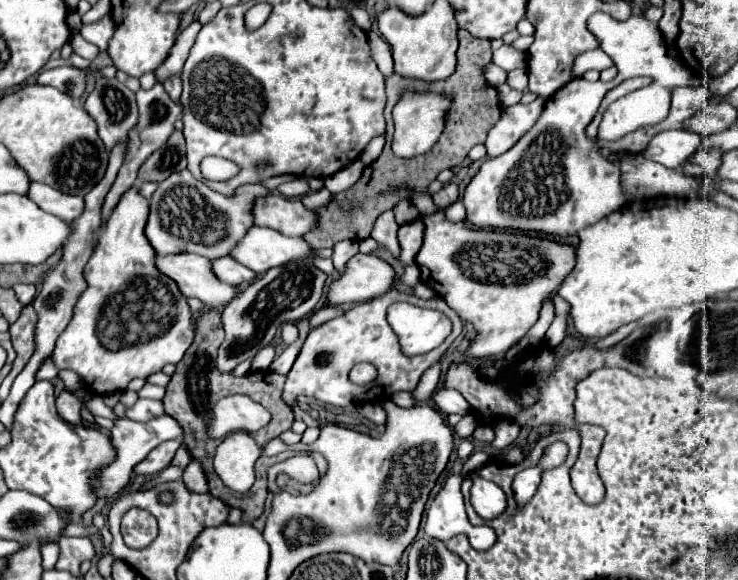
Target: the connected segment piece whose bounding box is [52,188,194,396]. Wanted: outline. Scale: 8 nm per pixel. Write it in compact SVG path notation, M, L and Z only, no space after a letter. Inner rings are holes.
M138 188L124 192L124 198L120 198L118 206L112 210L110 218L100 230L98 244L84 268L88 288L74 308L72 322L56 340L52 362L58 370L76 372L92 394L104 396L122 392L126 390L130 380L148 378L150 374L160 372L166 364L178 364L194 338L188 298L178 290L174 280L168 280L168 276L164 276L156 268L156 250L152 248L152 244L148 244L148 238L144 234L148 212L150 202L138 192Z

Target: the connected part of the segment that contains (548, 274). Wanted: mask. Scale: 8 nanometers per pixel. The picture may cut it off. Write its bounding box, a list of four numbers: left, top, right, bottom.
[416,210,576,358]

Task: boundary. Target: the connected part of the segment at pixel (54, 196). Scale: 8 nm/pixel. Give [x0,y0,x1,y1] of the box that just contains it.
[28,182,84,222]

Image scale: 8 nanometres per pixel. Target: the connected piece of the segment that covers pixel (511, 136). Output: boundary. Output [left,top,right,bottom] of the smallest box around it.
[484,98,546,156]

